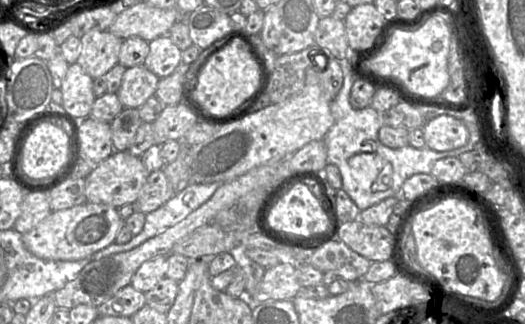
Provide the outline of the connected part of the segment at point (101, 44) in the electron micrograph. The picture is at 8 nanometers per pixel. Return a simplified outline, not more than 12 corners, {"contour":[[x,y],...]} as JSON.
{"contour":[[108,30],[81,38],[77,63],[93,79],[119,63],[123,39]]}

